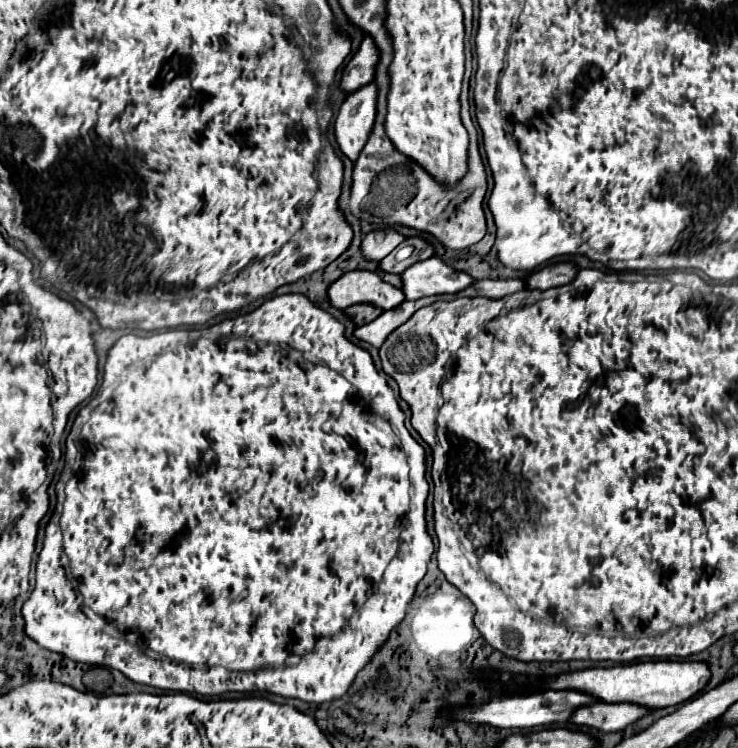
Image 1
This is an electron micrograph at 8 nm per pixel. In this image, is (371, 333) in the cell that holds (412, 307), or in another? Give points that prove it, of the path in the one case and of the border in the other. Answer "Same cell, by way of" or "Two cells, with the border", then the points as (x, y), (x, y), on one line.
Same cell, by way of (392, 323)

